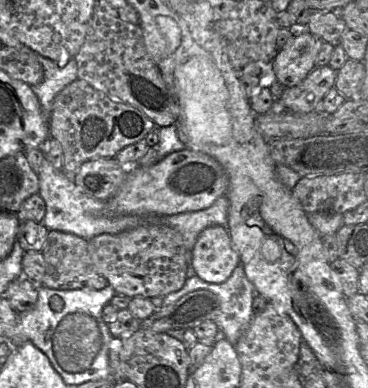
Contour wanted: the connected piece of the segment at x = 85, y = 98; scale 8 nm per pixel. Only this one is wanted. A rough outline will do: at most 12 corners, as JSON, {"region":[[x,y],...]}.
{"region":[[80,79],[55,96],[63,171],[115,158],[154,122]]}

